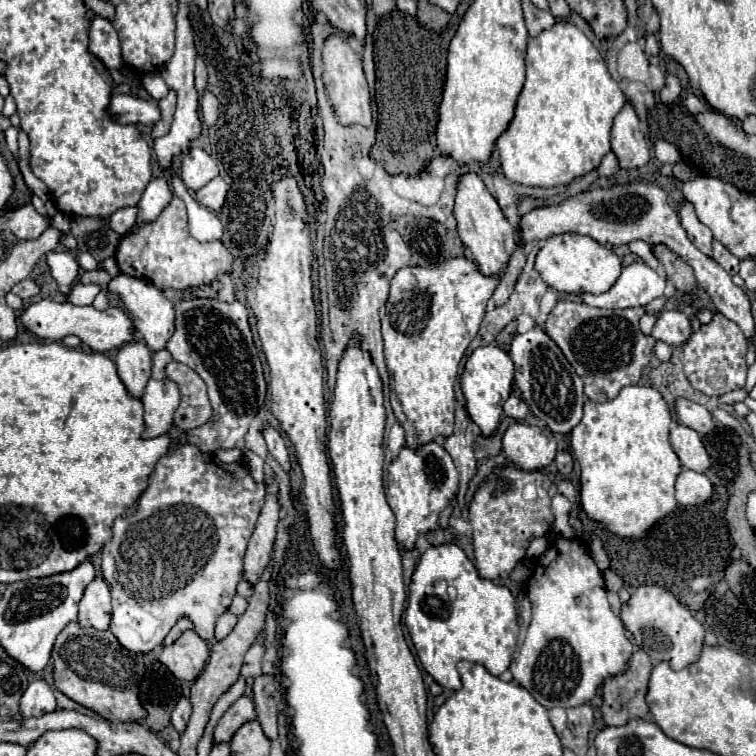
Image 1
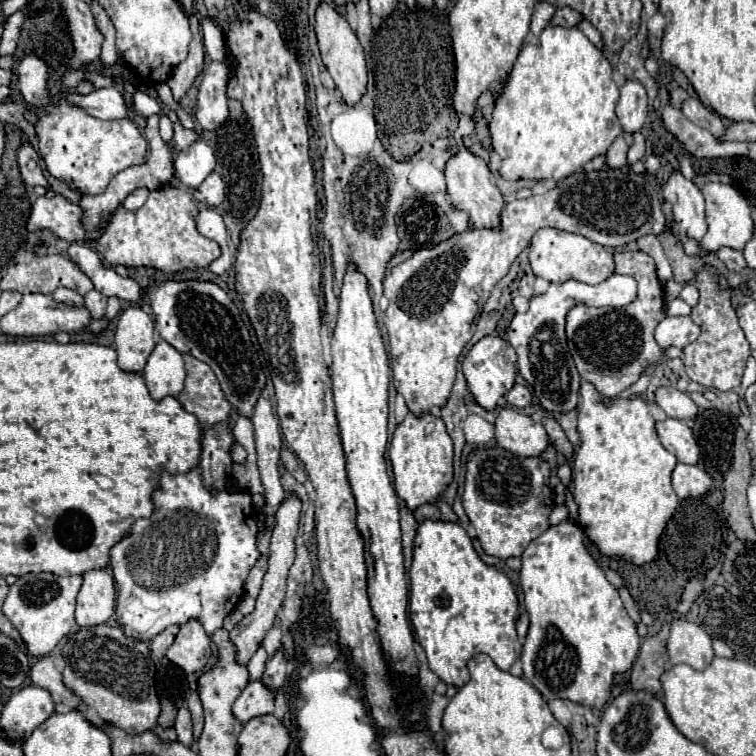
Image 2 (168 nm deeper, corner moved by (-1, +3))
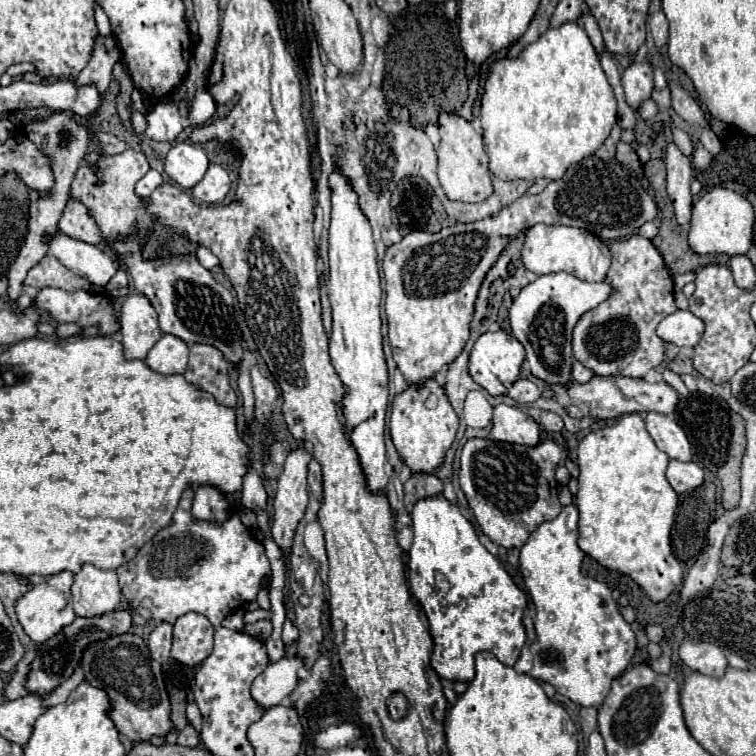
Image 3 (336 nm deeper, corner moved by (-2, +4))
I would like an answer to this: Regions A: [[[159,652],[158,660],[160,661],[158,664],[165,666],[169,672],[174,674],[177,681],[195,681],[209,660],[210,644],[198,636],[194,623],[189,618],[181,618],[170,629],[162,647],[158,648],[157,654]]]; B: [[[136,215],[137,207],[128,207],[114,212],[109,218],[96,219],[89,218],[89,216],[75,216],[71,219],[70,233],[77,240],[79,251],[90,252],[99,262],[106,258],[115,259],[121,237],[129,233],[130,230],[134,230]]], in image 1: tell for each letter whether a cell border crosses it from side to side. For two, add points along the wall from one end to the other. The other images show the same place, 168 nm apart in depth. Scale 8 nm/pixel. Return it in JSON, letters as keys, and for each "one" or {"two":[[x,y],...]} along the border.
{"A":{"two":[[194,629],[187,629],[170,644],[162,646]]},"B":{"two":[[109,218],[107,224],[120,237]]}}

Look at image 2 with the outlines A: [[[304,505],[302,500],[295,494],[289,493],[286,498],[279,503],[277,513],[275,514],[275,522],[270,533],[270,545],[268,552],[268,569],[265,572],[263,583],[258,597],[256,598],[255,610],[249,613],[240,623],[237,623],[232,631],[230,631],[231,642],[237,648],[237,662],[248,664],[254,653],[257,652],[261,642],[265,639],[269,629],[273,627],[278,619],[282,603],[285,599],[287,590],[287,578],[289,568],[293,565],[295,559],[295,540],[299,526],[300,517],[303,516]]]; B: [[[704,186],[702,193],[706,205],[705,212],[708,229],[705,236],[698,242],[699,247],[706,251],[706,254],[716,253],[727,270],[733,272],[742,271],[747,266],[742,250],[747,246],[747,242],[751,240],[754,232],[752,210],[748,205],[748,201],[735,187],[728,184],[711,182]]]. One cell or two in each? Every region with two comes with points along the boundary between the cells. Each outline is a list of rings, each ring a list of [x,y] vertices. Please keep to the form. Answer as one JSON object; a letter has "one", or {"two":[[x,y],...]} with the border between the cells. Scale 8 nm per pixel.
{"A":"one","B":{"two":[[741,251],[736,248],[723,246],[716,253]]}}

